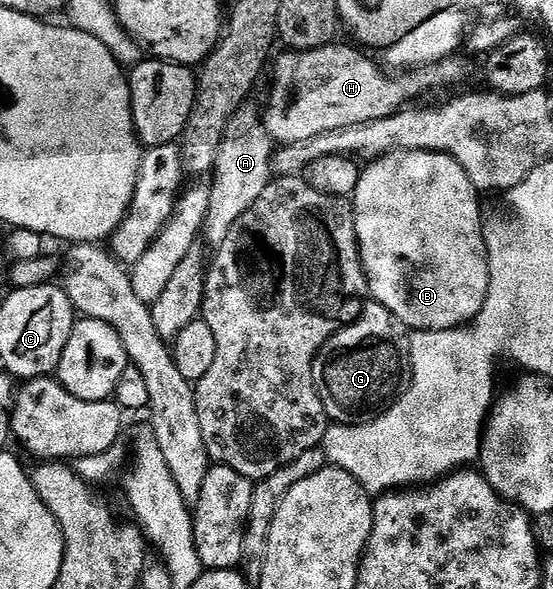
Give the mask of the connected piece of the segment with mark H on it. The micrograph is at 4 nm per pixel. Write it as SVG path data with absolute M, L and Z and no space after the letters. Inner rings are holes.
M334 41L319 49L286 50L285 55L276 56L277 64L275 59L271 67L273 96L263 116L265 130L274 144L311 141L311 137L319 137L323 133L335 133L339 129L351 129L355 125L389 118L417 101L412 99L429 95L440 87L453 87L469 75L469 63L462 57L444 59L435 65L415 67L411 71L386 73L365 56L368 54L364 50L353 47L344 47L341 41ZM285 87L289 90L286 107Z

